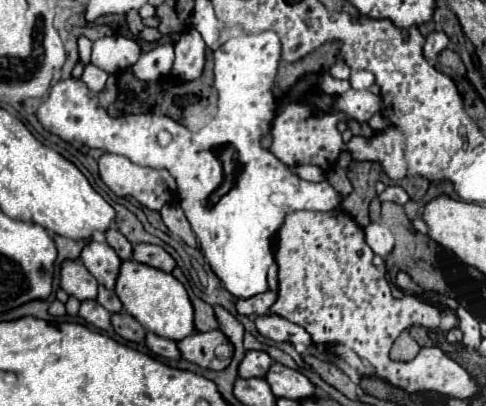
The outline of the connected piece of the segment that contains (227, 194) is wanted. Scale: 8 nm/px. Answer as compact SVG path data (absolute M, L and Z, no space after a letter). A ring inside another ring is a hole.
M243 33L221 45L213 57L215 87L221 87L221 99L215 119L197 133L165 115L143 113L115 119L97 105L95 93L75 77L51 87L47 99L37 109L37 119L45 131L59 135L63 141L81 141L91 149L123 155L137 165L167 169L177 181L181 209L213 273L231 295L249 299L267 291L267 269L275 261L269 245L283 217L301 209L331 211L341 205L341 199L327 181L303 181L261 147L261 135L275 117L271 87L281 59L277 33ZM225 149L233 153L231 161L221 155Z

